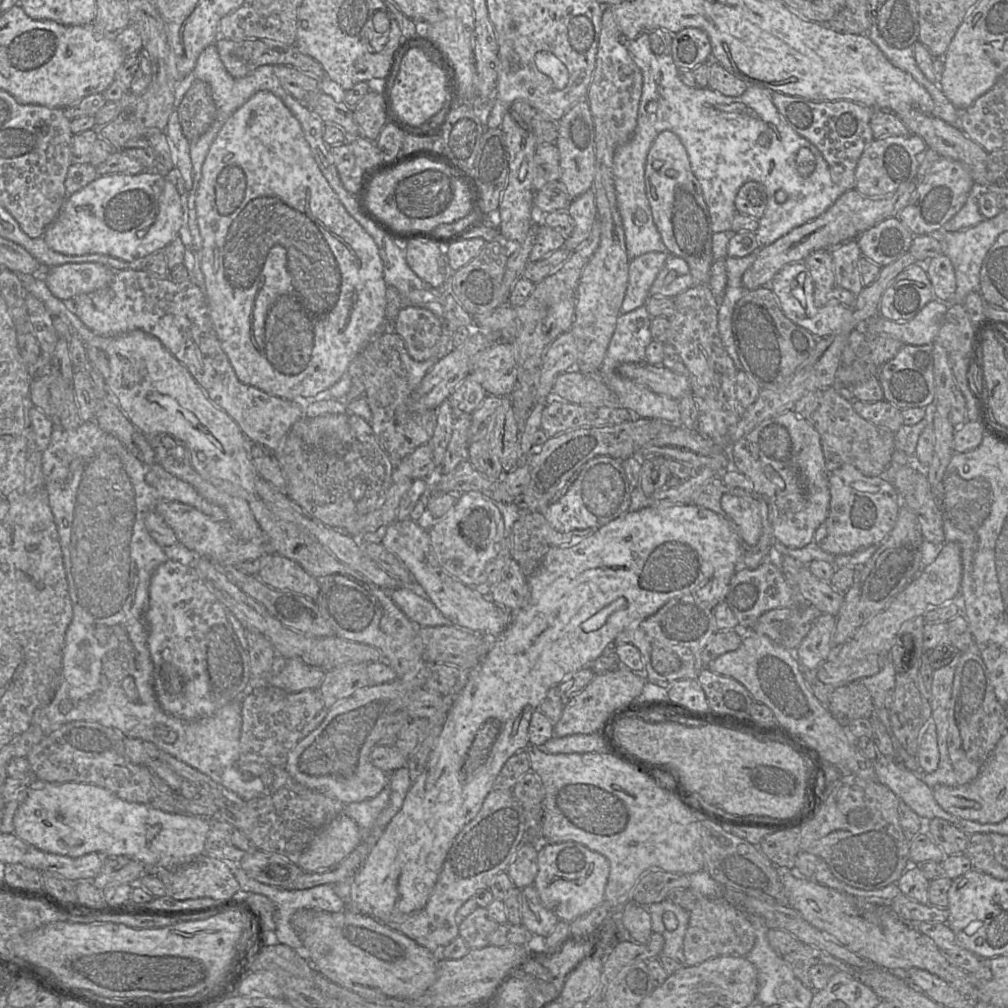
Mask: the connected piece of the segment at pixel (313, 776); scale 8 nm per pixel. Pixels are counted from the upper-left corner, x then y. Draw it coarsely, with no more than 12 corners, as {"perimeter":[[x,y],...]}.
{"perimeter":[[424,661],[336,701],[289,752],[297,783],[345,805],[378,795],[388,718],[424,687]]}

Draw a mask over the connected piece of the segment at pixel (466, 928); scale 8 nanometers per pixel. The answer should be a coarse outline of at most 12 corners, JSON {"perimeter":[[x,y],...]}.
{"perimeter":[[478,907],[459,924],[470,949],[489,946],[499,926]]}

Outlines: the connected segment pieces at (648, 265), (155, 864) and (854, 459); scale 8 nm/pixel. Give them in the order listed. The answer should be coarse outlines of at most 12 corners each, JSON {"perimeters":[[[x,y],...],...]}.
{"perimeters":[[[670,253],[629,261],[621,313],[643,306]],[[78,782],[32,783],[16,836],[145,873],[203,855],[211,818]],[[836,388],[792,409],[820,434],[829,472],[880,476],[895,433],[862,418]]]}

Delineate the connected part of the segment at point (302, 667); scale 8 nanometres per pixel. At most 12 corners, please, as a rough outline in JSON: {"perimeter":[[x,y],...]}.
{"perimeter":[[292,658],[269,685],[289,692],[319,687],[325,670]]}

